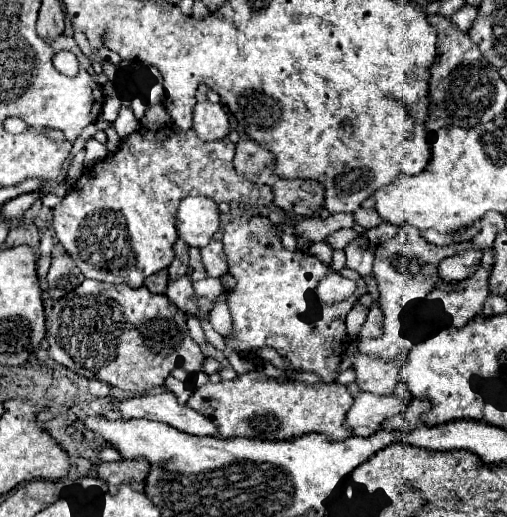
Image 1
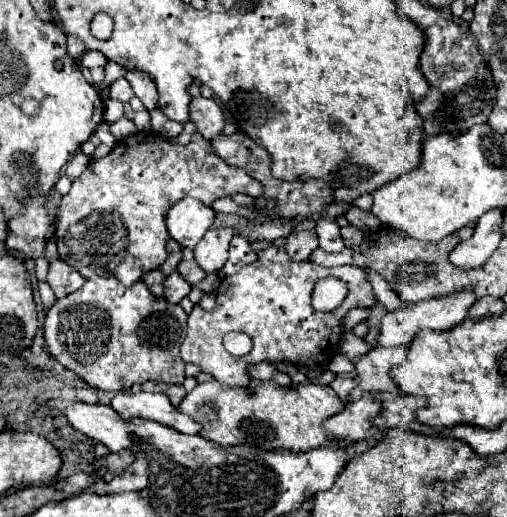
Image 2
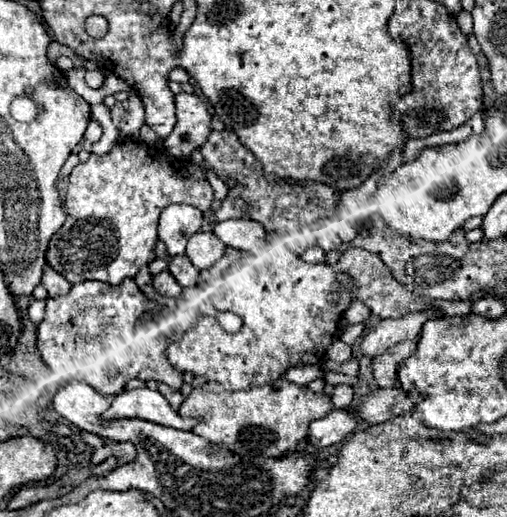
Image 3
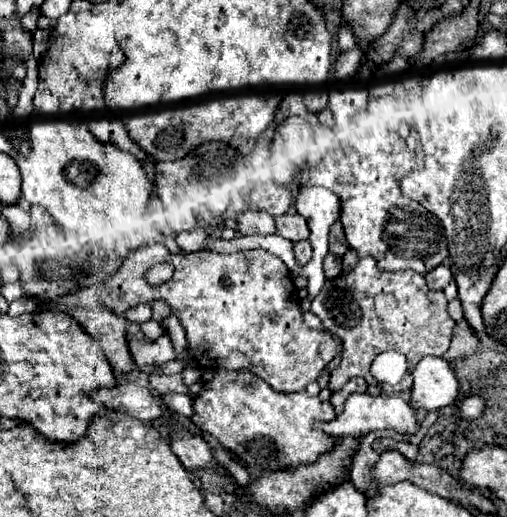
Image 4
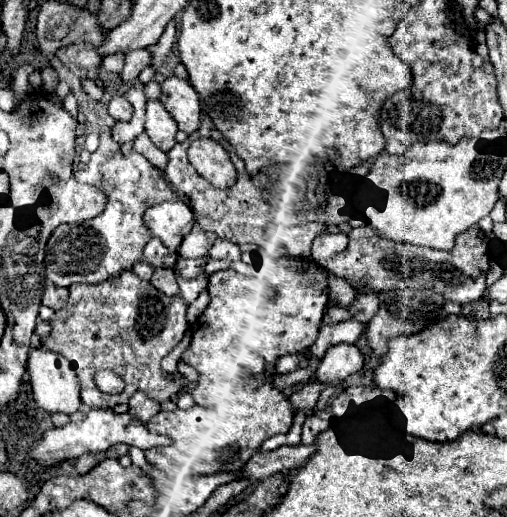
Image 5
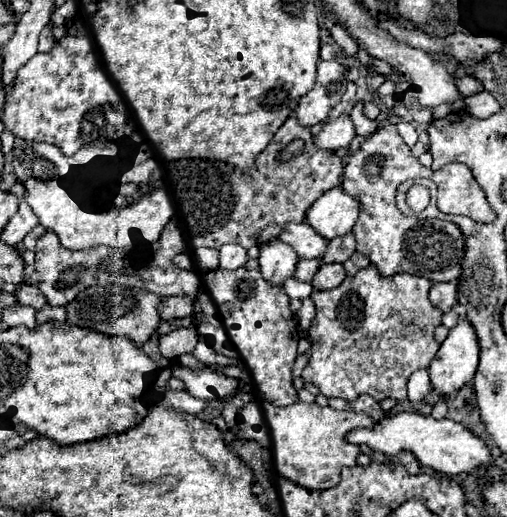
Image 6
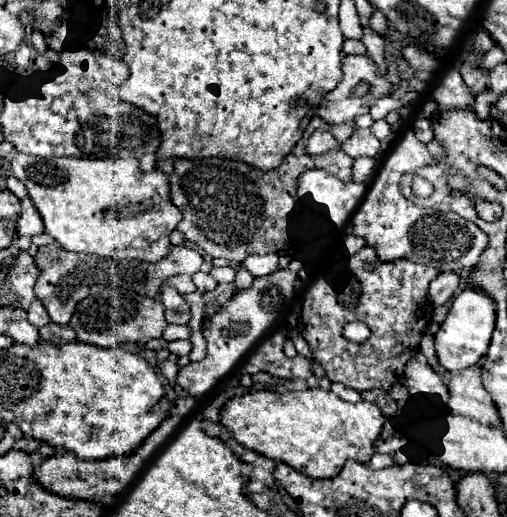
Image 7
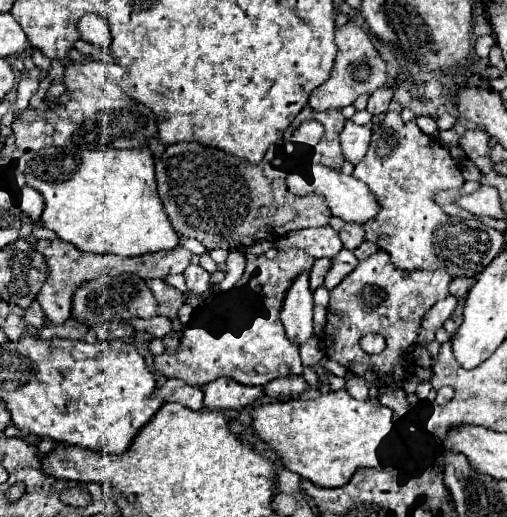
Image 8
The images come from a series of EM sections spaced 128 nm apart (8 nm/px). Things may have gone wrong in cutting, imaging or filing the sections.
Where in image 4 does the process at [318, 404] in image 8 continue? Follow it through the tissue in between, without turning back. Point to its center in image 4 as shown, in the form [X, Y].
[275, 431]

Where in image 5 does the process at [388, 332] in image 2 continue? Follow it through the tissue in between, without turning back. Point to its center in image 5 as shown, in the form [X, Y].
[342, 360]

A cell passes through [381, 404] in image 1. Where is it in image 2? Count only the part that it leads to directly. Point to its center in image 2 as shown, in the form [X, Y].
[352, 426]

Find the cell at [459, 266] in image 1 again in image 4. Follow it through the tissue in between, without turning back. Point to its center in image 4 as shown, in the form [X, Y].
[2, 174]

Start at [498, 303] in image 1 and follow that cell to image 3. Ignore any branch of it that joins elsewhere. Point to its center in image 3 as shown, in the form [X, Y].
[491, 308]

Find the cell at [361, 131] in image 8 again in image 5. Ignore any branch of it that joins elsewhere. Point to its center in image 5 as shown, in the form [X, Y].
[160, 127]

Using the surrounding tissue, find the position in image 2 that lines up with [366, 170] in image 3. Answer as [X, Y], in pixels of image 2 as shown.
[372, 167]

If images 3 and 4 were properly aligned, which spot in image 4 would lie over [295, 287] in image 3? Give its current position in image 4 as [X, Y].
[209, 281]

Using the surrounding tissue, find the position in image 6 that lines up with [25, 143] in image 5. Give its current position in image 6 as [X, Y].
[472, 140]

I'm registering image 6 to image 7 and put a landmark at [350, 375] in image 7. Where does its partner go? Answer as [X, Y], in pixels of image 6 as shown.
[353, 387]

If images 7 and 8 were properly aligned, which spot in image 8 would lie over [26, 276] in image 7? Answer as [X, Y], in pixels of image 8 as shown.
[18, 270]

